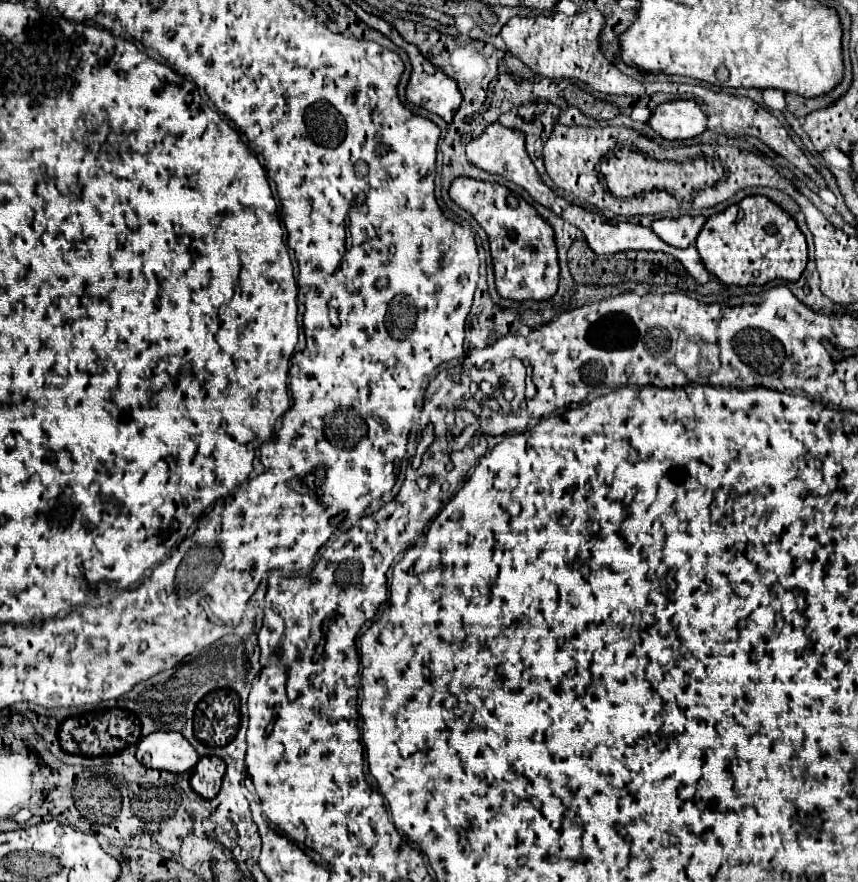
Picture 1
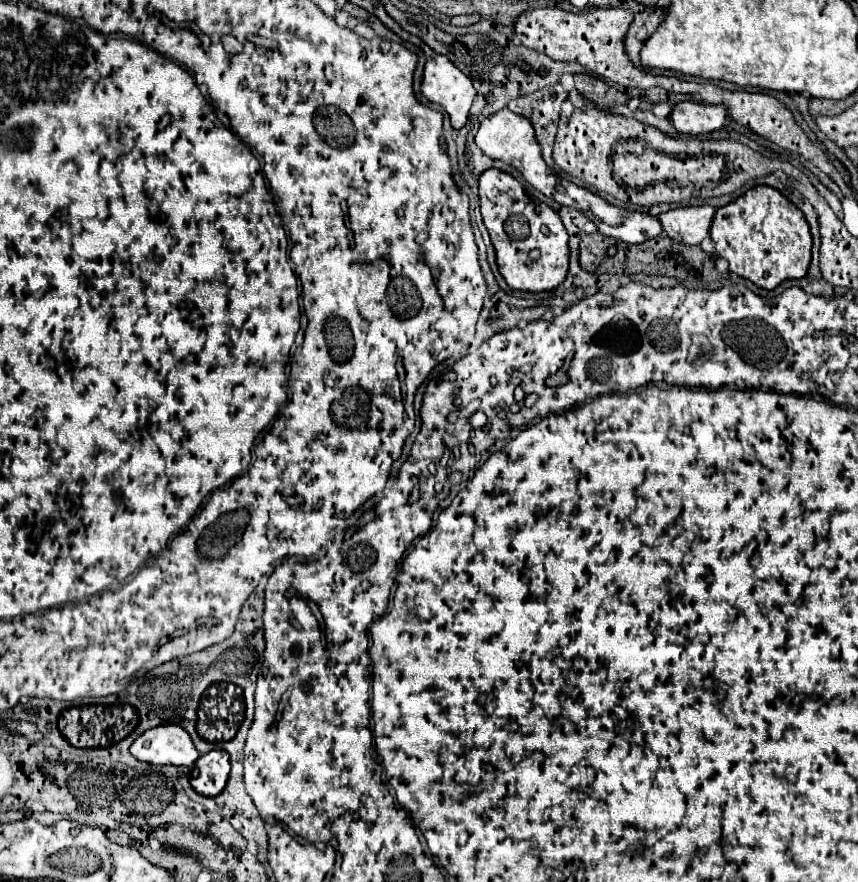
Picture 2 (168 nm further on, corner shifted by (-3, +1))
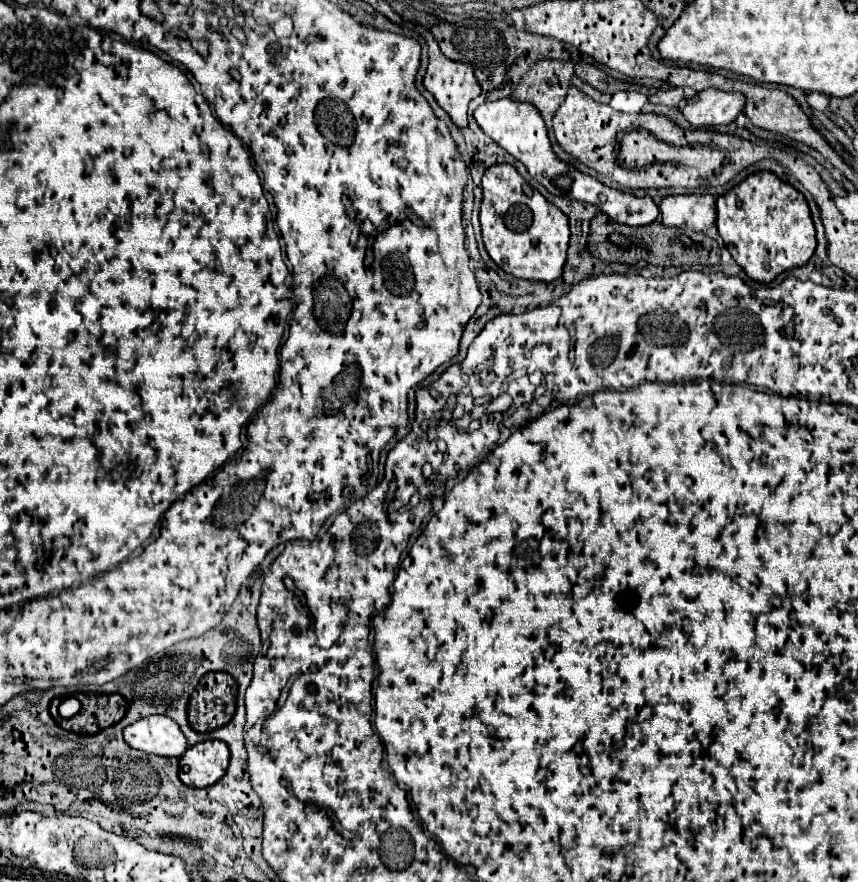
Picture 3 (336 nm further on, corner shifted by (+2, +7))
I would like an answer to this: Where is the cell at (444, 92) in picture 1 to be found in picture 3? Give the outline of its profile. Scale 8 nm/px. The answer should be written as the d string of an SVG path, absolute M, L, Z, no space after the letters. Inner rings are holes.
M433 42L429 46L429 68L423 78L423 86L435 96L437 104L459 126L467 126L469 102L481 94L481 88L473 76L471 66L449 60Z

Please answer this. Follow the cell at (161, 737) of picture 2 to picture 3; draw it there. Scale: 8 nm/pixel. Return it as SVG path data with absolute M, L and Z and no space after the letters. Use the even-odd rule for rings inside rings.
M147 716L131 724L123 732L125 742L147 754L157 756L183 756L189 748L179 724L167 716Z

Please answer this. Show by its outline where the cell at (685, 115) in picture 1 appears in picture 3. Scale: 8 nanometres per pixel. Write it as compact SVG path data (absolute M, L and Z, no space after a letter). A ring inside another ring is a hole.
M707 88L685 100L681 114L693 128L731 124L741 114L743 104L745 96L739 92L721 92L717 88Z

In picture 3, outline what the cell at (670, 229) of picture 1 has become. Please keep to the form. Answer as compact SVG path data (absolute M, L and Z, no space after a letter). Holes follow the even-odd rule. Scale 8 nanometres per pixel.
M665 196L659 204L661 222L673 228L689 228L695 232L707 232L715 226L715 196Z

